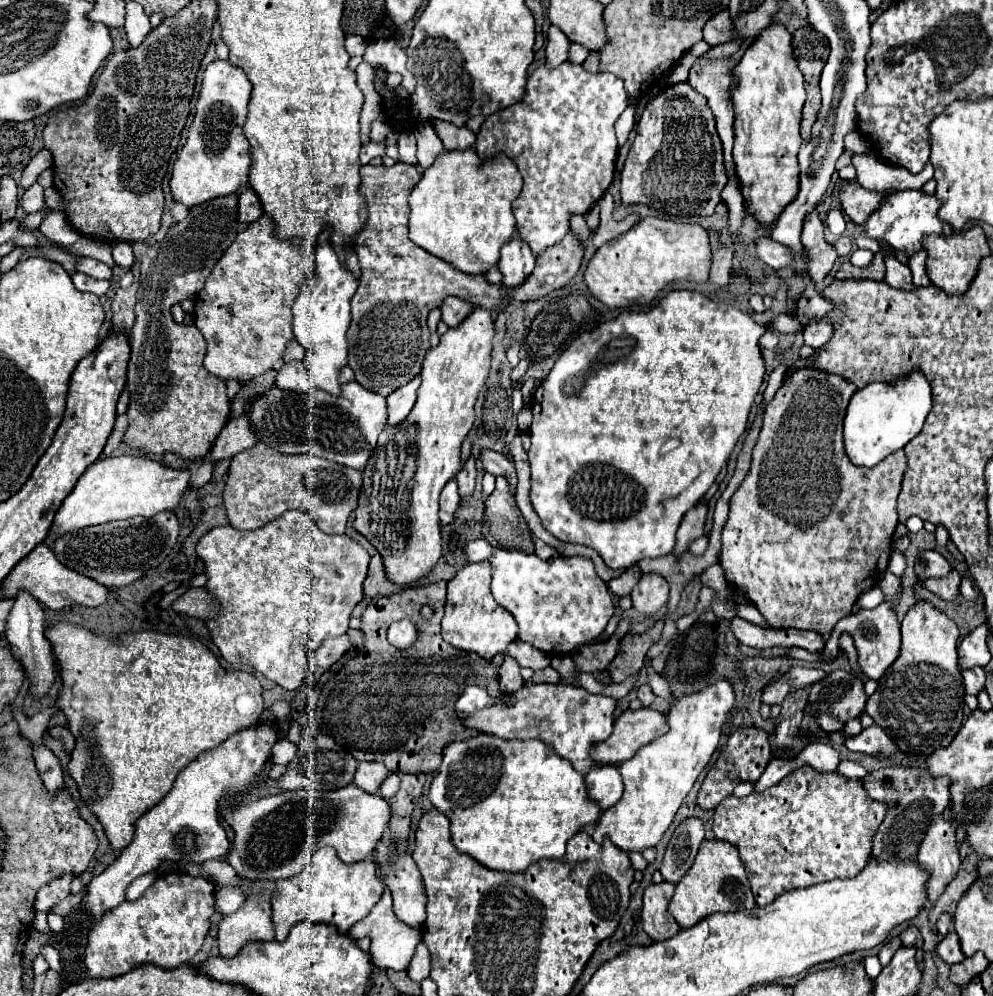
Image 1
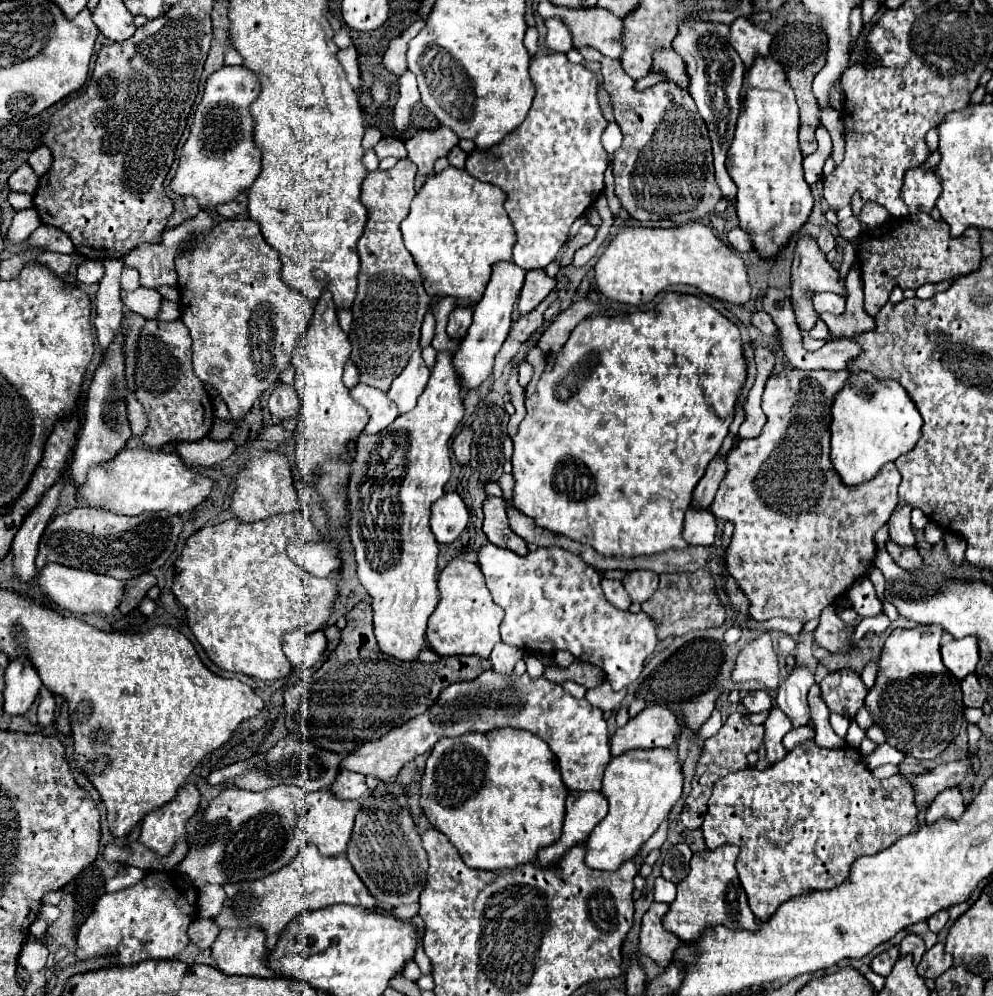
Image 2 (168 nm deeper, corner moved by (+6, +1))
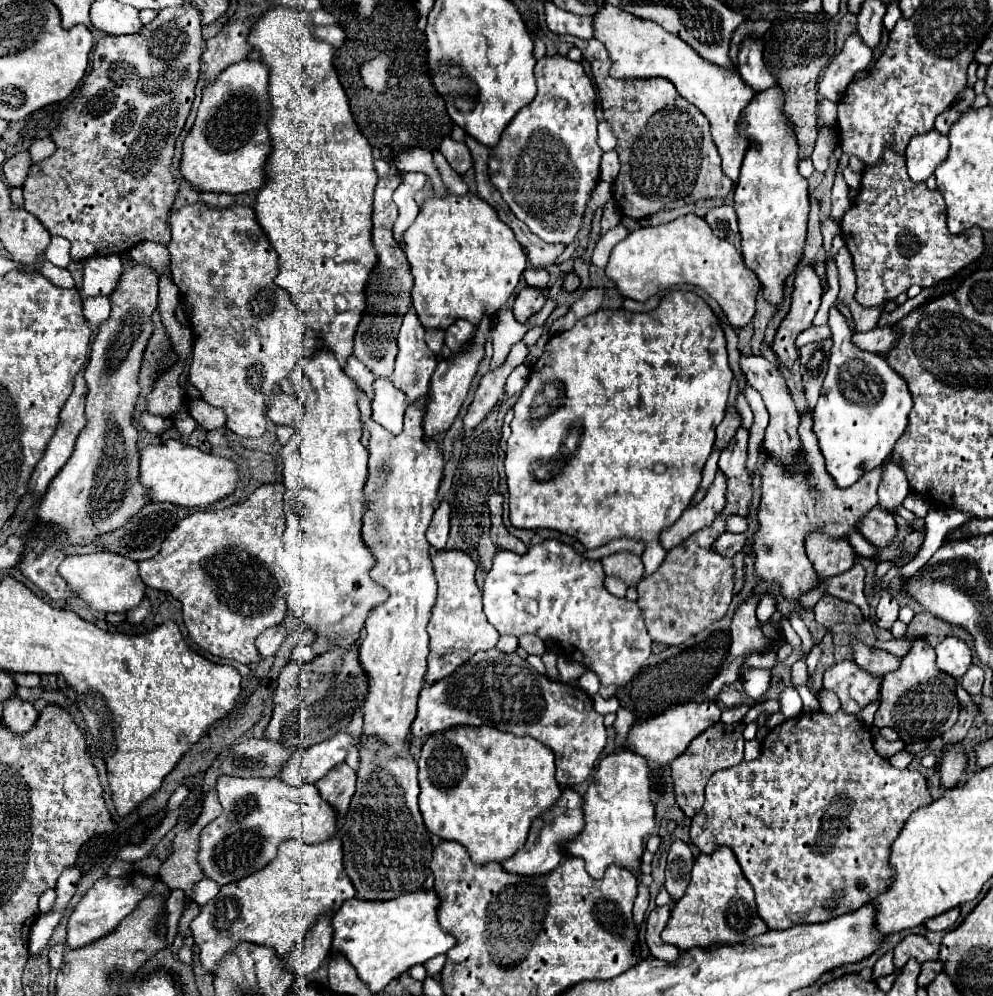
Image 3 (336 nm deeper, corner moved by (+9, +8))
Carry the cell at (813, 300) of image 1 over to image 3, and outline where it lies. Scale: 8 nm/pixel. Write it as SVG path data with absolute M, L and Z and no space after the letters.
M836 306L830 308L830 330L834 346L818 404L812 410L814 434L826 458L826 470L838 488L848 488L864 472L876 468L892 454L894 444L908 428L908 414L914 400L906 380L880 354L858 350L850 342L852 328Z

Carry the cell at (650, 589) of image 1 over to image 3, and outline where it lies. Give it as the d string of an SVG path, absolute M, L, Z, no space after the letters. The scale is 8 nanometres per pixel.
M622 552L622 554L612 554L600 560L604 566L604 572L608 576L616 576L622 582L626 582L628 586L636 586L642 576L644 576L644 564L638 556Z

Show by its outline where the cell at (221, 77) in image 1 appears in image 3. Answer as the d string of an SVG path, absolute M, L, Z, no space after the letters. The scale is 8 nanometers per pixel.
M242 60L226 70L222 70L210 84L202 90L202 102L198 108L196 122L192 130L186 134L182 144L182 160L180 160L180 176L190 182L198 192L228 192L242 194L258 190L264 182L264 162L272 150L270 134L266 128L266 120L270 116L270 100L268 100L268 68L262 62Z

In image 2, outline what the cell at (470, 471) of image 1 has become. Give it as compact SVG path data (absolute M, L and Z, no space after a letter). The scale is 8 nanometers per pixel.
M463 427L461 433L453 439L453 453L457 457L457 461L461 465L465 465L469 461L469 449L471 449L471 437L473 437L473 429L471 427Z

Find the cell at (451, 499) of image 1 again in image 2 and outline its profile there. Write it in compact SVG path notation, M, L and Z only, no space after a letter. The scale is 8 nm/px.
M453 491L445 493L431 509L431 531L439 545L453 543L467 527L469 513L463 499Z

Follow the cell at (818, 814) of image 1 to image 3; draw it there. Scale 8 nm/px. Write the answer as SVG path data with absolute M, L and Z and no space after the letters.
M838 710L838 714L830 716L824 712L818 714L798 714L796 718L786 720L782 726L776 726L770 730L770 734L762 740L760 744L760 756L752 762L740 762L738 766L732 766L730 770L718 770L712 774L710 782L706 784L706 802L702 810L692 818L692 828L690 828L690 838L692 842L700 848L700 852L710 854L716 846L728 846L734 850L742 872L746 880L752 884L754 894L756 894L756 908L760 918L768 924L768 928L784 930L790 926L798 924L808 924L808 922L826 922L834 916L842 916L848 912L858 910L860 906L868 904L872 898L876 898L886 882L890 882L890 870L886 870L886 854L890 848L890 842L898 836L898 830L904 826L908 816L932 802L926 778L918 772L912 770L898 770L892 768L888 760L878 756L872 748L872 734L870 728L864 728L856 716L846 714L844 710Z

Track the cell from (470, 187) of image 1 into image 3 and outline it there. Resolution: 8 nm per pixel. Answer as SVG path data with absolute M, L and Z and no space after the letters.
M446 194L444 198L426 198L416 220L402 234L402 238L406 246L404 252L414 276L414 310L424 328L446 328L450 322L454 322L454 318L466 318L472 324L478 324L486 312L494 316L498 308L502 308L512 296L526 268L524 250L514 238L512 228L504 224L498 212L476 194L466 194L462 198L454 194Z

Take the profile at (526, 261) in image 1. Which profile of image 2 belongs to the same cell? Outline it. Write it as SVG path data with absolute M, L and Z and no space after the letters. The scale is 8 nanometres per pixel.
M497 263L493 267L493 275L491 275L491 281L487 283L483 299L477 303L477 307L473 311L473 323L467 331L467 337L461 339L459 349L453 355L453 365L455 365L455 373L457 373L461 387L465 387L469 391L477 389L491 375L493 359L509 333L511 311L519 297L523 281L525 281L525 271L513 263Z

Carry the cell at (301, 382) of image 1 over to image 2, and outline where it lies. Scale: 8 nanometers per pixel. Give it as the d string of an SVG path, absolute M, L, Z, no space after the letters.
M279 385L269 401L267 401L267 409L271 413L271 417L279 419L279 421L287 421L287 419L295 419L297 413L299 413L299 399L297 399L297 393L293 387L289 385Z

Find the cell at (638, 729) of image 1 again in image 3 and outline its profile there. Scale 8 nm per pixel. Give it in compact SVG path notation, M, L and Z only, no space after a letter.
M702 700L702 702L678 704L678 706L666 708L664 712L660 712L656 716L640 718L638 722L634 722L626 734L624 748L638 752L656 764L668 764L674 758L678 758L702 730L706 730L708 726L712 726L718 720L720 720L720 708L714 702Z

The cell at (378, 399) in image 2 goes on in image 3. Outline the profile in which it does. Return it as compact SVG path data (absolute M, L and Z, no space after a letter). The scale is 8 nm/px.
M376 378L372 388L374 388L372 418L392 434L400 434L404 410L408 406L406 396L400 390L394 390L388 378Z

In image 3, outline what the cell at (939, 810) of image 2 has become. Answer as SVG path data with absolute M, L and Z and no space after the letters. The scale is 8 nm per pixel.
M948 746L942 752L942 762L940 762L940 788L944 792L954 790L956 782L962 778L962 772L966 768L968 756L962 752L962 746Z

